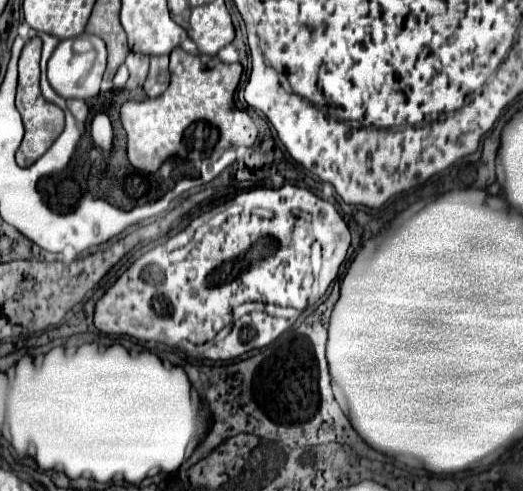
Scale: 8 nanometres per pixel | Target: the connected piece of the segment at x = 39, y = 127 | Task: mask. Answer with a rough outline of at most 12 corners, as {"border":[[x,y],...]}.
{"border":[[40,37],[18,61],[16,109],[24,129],[16,153],[30,167],[64,129],[64,111],[40,93]]}

